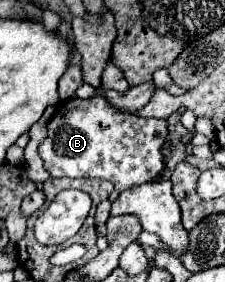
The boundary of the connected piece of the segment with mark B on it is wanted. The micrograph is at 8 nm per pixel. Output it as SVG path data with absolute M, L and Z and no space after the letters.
M95 95L91 99L69 99L59 105L55 117L49 121L47 139L39 145L39 155L45 161L45 169L51 177L97 177L109 179L115 185L111 193L111 201L125 189L133 185L143 185L145 181L153 181L163 171L161 145L167 137L167 121L165 119L145 119L131 113L121 113L113 109L103 95Z

